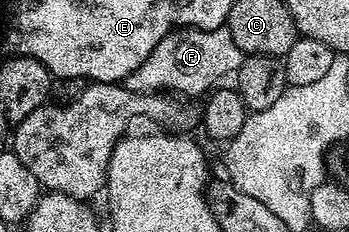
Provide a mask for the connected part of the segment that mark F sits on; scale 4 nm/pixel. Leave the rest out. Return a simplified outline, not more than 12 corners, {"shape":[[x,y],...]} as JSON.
{"shape":[[226,26],[178,28],[124,80],[129,93],[207,93],[244,55]]}

